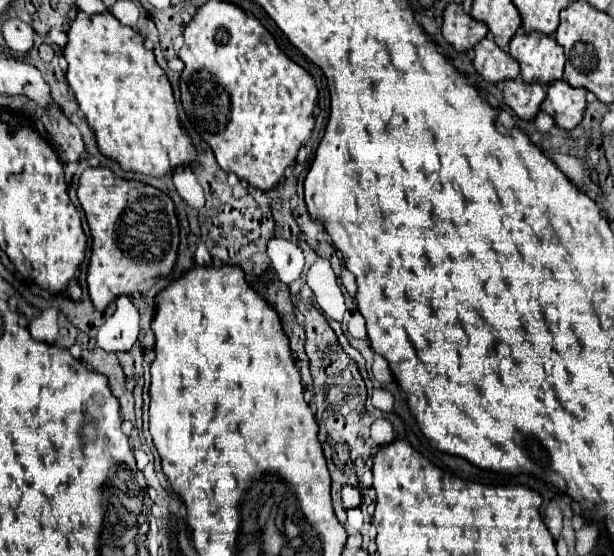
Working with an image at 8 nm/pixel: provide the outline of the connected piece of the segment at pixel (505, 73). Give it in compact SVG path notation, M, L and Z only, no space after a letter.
M483 38L475 48L473 66L477 74L491 84L497 84L501 80L517 80L519 78L519 64L505 52L491 42L491 38Z

